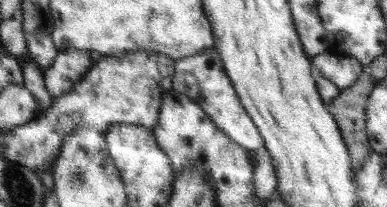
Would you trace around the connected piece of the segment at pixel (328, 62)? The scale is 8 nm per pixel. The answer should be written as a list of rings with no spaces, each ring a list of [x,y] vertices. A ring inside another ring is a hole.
[[[328,50],[310,60],[315,75],[329,79],[340,89],[351,86],[359,74],[365,72],[365,66],[357,58],[337,56]]]

